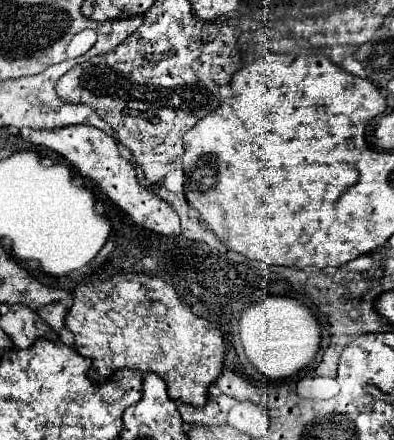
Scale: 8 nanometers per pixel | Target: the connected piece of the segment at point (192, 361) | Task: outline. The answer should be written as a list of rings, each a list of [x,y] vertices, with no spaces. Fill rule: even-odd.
[[[139,274],[139,276],[111,276],[107,280],[89,280],[87,284],[79,284],[75,288],[75,300],[73,300],[73,306],[67,310],[67,316],[65,316],[65,326],[75,334],[75,348],[81,356],[85,358],[91,358],[91,370],[89,370],[89,376],[91,380],[105,380],[109,378],[117,368],[133,368],[133,370],[141,370],[141,372],[155,372],[159,374],[165,384],[167,384],[167,392],[173,400],[193,400],[191,394],[193,392],[199,392],[199,402],[205,402],[207,400],[207,388],[215,382],[215,378],[221,374],[221,368],[223,368],[223,356],[225,356],[225,344],[223,344],[223,336],[219,330],[213,328],[213,324],[201,316],[195,316],[191,312],[191,308],[181,302],[179,294],[175,292],[175,288],[171,284],[167,284],[163,278],[159,276],[147,276],[147,274]]]

